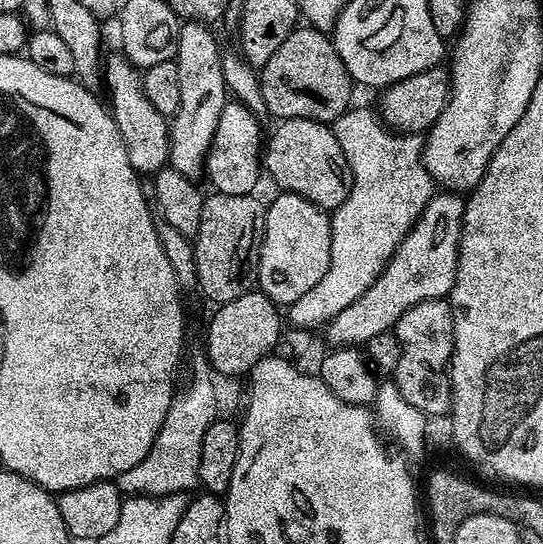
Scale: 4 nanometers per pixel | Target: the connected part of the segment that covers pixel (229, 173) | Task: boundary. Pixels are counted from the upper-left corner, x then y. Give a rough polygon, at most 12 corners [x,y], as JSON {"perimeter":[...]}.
{"perimeter":[[240,102],[221,108],[205,167],[212,191],[256,193],[265,134]]}

